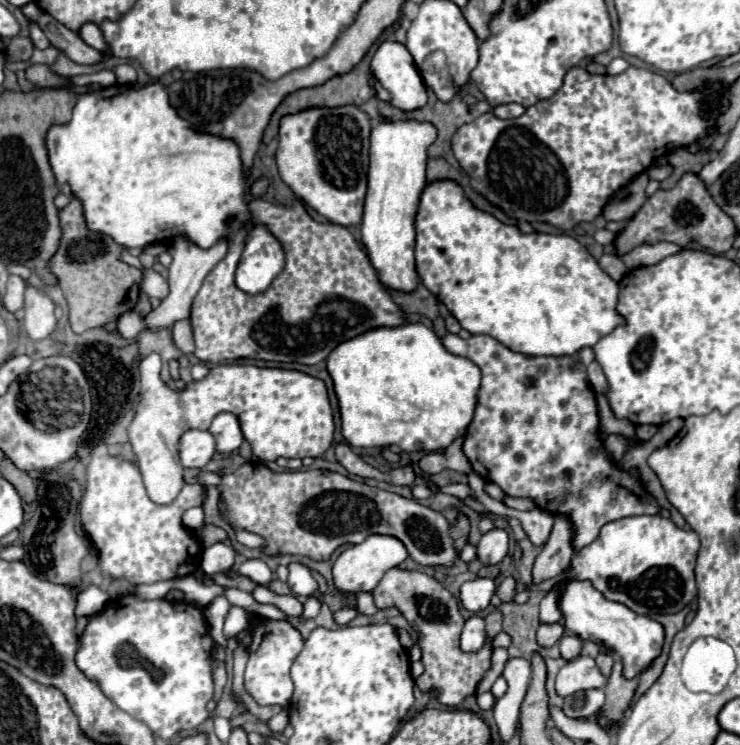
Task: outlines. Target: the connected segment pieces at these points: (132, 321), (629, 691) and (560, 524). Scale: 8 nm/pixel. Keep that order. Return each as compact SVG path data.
M182 235L174 237L174 241L172 241L172 245L170 245L172 265L168 267L168 271L170 271L170 273L168 273L168 283L170 283L170 293L168 293L168 297L160 303L158 309L150 311L148 317L144 317L144 319L138 317L134 311L128 311L128 313L120 315L120 319L118 319L118 333L120 333L124 339L133 340L136 339L140 333L144 333L144 331L159 331L172 325L172 323L176 323L176 321L180 321L180 319L188 319L188 317L190 317L192 301L194 301L194 297L196 297L196 293L198 293L204 277L206 277L206 275L212 271L212 267L216 267L216 263L226 255L228 243L230 243L230 241L228 241L226 237L222 237L222 239L218 239L216 245L208 247L208 249L202 249L202 247L198 247L196 243L188 241L188 239L182 237Z
M614 663L608 685L606 685L606 703L596 717L596 723L602 729L610 729L614 723L618 723L624 717L624 711L630 707L630 701L634 697L634 689L638 685L638 677L628 681L622 677L622 663Z
M556 515L552 533L534 563L534 583L542 583L544 579L554 579L562 575L568 569L572 555L572 521L568 515Z

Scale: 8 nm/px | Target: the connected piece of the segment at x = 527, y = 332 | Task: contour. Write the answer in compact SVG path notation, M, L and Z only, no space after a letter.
M436 181L428 183L424 189L424 195L420 199L420 211L416 215L416 269L422 279L422 283L440 299L446 303L448 311L460 321L460 325L470 331L472 335L490 335L504 343L508 349L524 353L524 355L572 355L584 347L594 347L598 339L612 333L618 325L624 325L624 317L616 311L618 303L618 283L608 277L594 257L582 247L574 237L570 235L546 235L546 233L530 233L522 235L516 231L514 225L502 225L498 219L494 219L490 213L484 213L476 209L466 197L464 191L452 183L452 181Z

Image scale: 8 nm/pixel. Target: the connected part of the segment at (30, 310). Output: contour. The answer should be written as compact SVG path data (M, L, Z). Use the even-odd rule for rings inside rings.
M28 287L24 305L26 305L26 327L24 327L26 335L34 341L50 337L58 327L58 321L54 317L54 303L50 301L50 297L36 287Z

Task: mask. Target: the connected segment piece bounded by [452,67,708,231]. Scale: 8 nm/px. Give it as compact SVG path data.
M572 67L566 77L564 77L564 85L550 97L550 99L544 99L532 107L528 107L528 111L518 117L518 119L498 119L492 111L476 117L472 123L466 123L462 125L454 137L452 137L452 151L460 163L460 167L466 171L468 179L470 179L470 187L474 191L478 191L480 195L484 195L492 205L496 205L498 209L502 209L508 217L512 219L520 219L520 221L528 221L528 223L548 223L552 227L558 227L562 231L570 231L574 229L578 223L582 221L594 221L604 205L608 203L608 199L626 187L626 183L646 171L658 157L662 155L668 155L672 153L674 149L678 147L686 147L698 139L704 139L706 135L706 129L708 129L708 121L704 121L700 115L700 95L692 95L692 93L680 93L672 87L672 83L668 79L664 79L662 75L654 73L654 71L648 71L648 69L638 69L638 67L628 67L622 75L590 75L586 69L582 67Z

